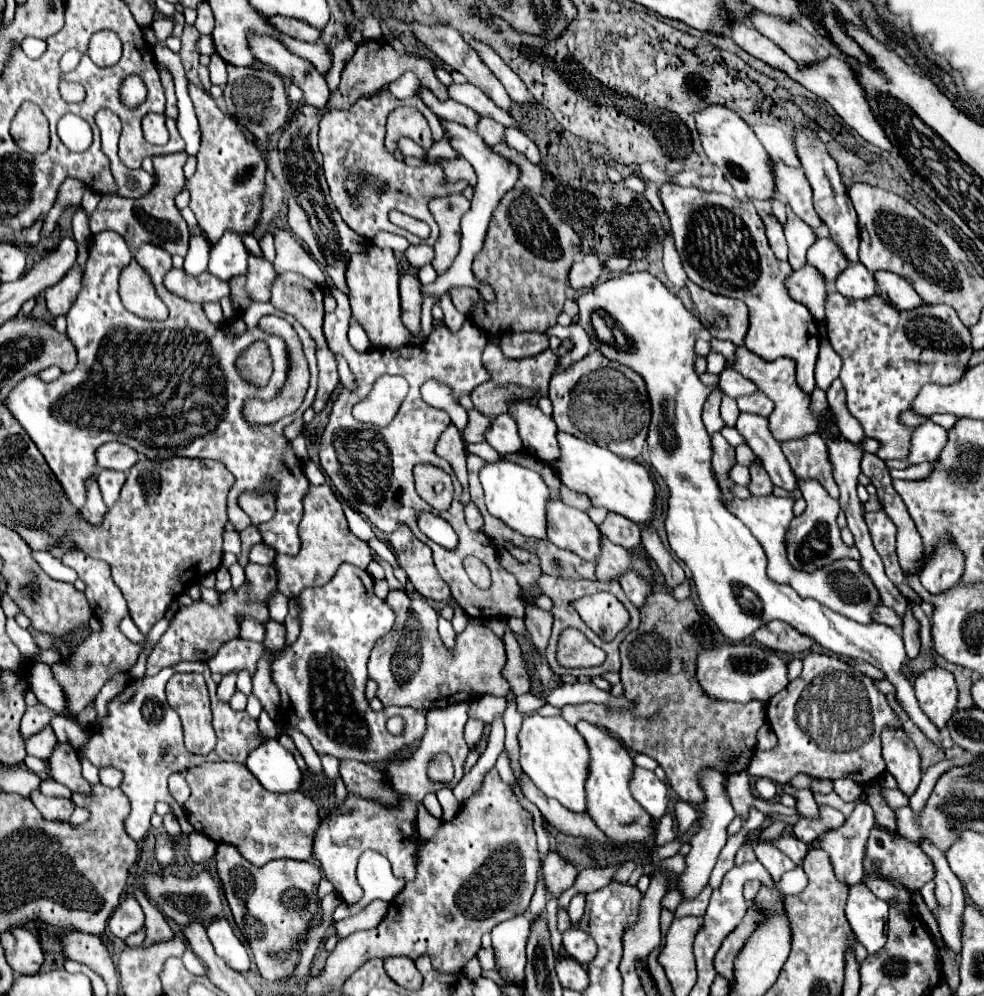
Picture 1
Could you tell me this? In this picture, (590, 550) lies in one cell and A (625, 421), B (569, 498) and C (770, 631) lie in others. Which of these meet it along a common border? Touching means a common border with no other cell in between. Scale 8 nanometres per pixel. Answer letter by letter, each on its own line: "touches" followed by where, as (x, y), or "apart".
A: apart
B: touches (568, 504)
C: apart

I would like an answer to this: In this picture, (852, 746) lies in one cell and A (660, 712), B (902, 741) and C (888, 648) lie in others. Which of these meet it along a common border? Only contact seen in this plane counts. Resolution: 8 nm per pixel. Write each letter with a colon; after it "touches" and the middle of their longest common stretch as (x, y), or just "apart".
A: touches (765, 712)
B: touches (881, 745)
C: touches (838, 656)

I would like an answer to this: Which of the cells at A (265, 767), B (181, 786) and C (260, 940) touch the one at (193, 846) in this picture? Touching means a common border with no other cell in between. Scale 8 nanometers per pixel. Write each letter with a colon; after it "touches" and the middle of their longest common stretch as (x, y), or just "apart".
A: apart
B: apart
C: touches (214, 853)

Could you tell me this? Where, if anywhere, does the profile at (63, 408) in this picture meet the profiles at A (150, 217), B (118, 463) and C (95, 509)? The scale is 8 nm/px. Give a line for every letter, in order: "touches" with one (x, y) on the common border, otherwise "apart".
A: touches (127, 243)
B: touches (115, 442)
C: touches (86, 492)

